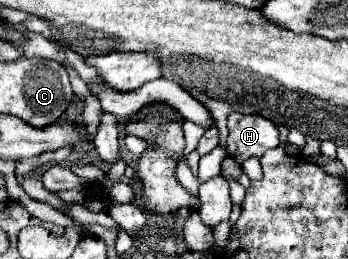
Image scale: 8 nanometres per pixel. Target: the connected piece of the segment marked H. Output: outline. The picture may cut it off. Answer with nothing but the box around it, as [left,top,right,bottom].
[227,113,279,165]

